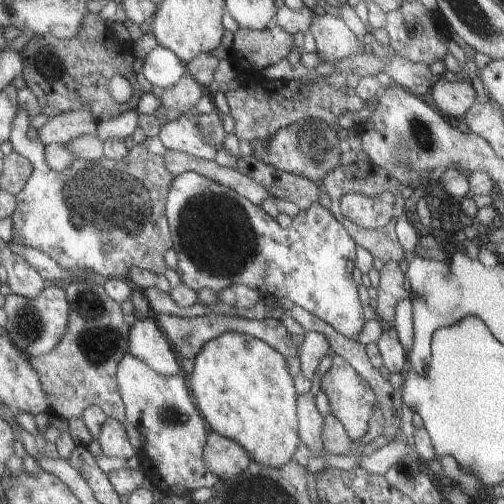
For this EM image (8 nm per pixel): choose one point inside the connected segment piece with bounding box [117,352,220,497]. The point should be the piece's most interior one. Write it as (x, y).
(162, 409)

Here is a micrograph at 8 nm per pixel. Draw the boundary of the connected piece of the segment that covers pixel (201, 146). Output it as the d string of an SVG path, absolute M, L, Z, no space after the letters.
M193 110L164 124L157 136L166 149L213 161L227 134L222 117L216 110L210 114L199 114Z

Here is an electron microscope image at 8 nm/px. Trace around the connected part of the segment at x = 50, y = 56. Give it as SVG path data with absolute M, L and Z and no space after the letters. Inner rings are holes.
M88 12L74 37L58 39L48 34L34 34L21 50L26 87L36 95L41 113L45 113L49 118L83 109L100 122L135 109L143 96L143 90L136 79L138 52L134 47L120 42L114 36L111 25L102 24L97 15ZM116 74L131 83L133 94L126 103L114 101L108 93L107 85Z

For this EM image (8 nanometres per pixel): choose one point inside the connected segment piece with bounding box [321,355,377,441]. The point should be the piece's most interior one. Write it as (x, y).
(351, 398)

